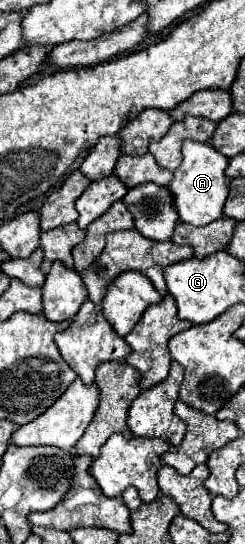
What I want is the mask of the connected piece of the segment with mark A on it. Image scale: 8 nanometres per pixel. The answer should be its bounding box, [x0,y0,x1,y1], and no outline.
[170,139,228,225]

